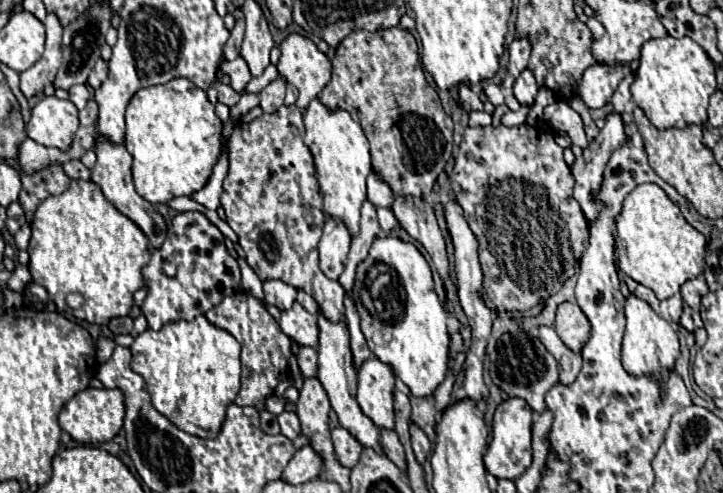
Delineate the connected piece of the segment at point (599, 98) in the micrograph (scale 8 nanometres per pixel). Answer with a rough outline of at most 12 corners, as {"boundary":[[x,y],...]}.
{"boundary":[[594,63],[584,71],[578,95],[590,109],[604,107],[618,83],[636,67]]}

